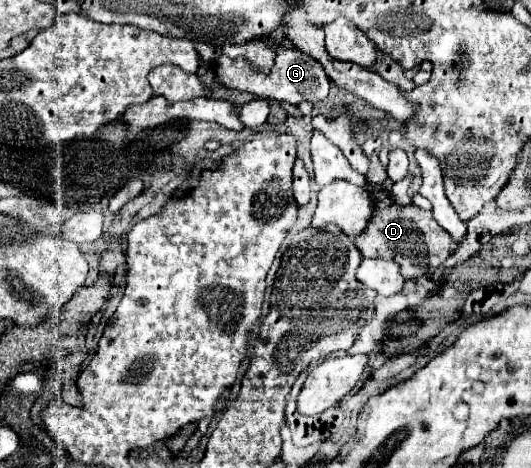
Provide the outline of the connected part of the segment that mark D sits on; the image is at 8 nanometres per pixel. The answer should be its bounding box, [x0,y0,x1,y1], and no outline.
[355,185,451,279]

